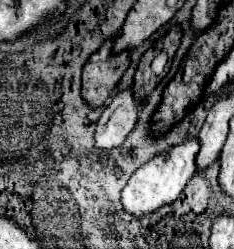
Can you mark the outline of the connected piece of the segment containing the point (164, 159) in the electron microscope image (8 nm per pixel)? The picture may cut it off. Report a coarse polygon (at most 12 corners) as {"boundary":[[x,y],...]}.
{"boundary":[[191,138],[143,164],[123,190],[133,216],[177,200],[197,172]]}

